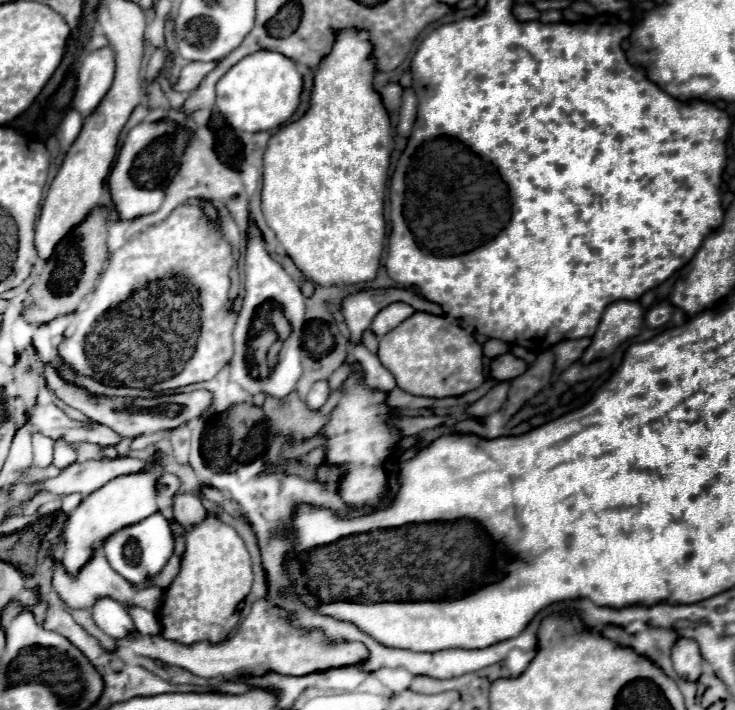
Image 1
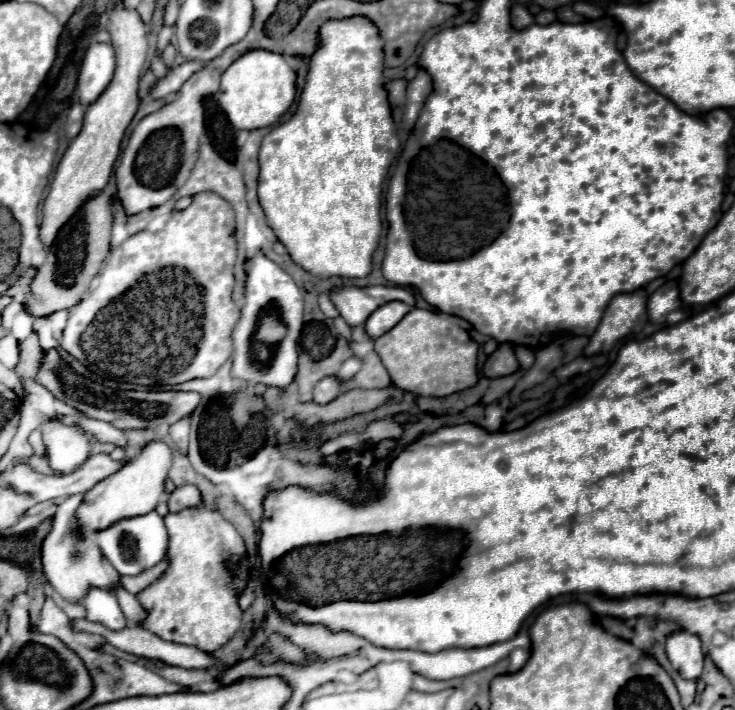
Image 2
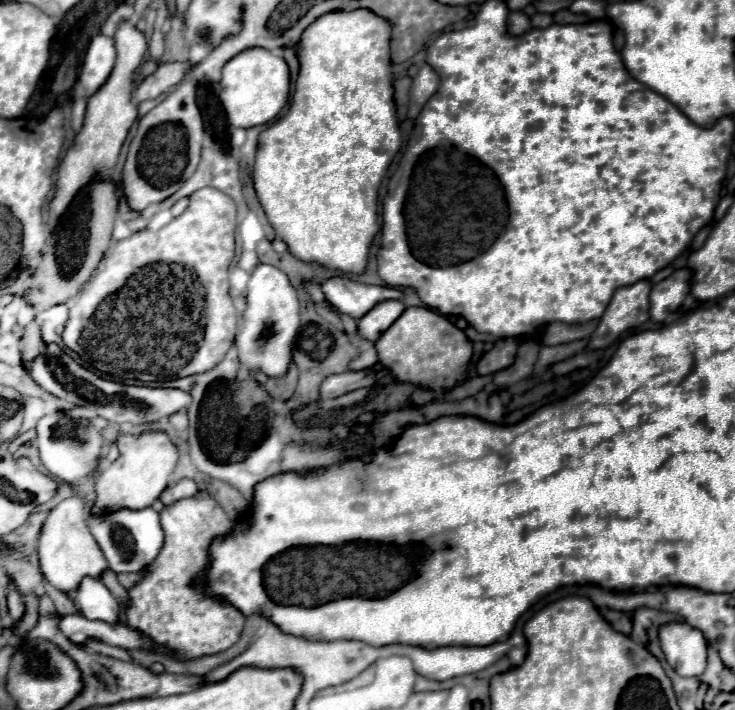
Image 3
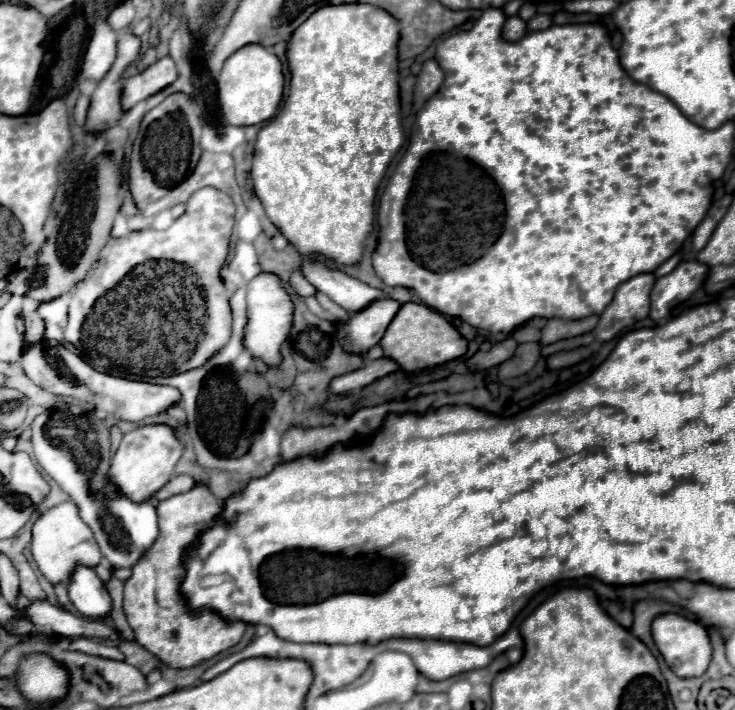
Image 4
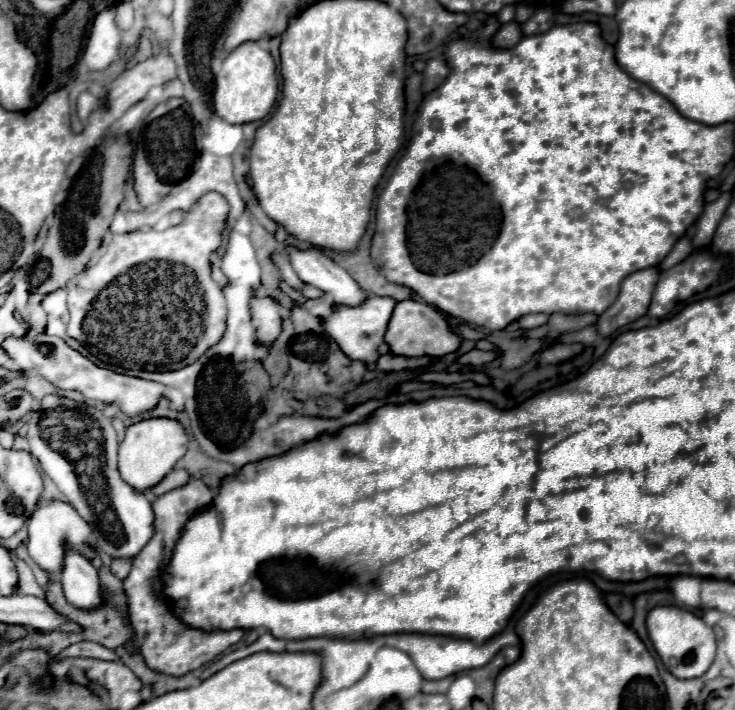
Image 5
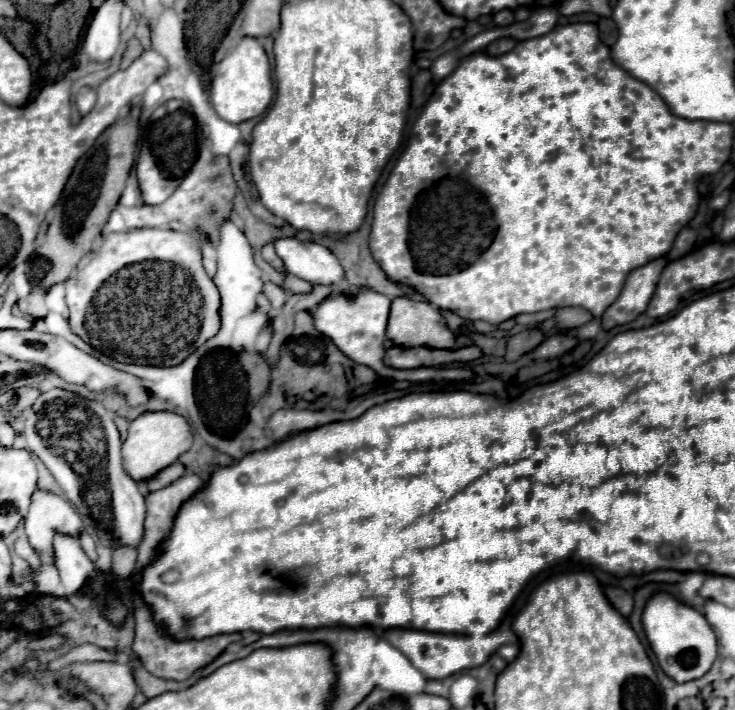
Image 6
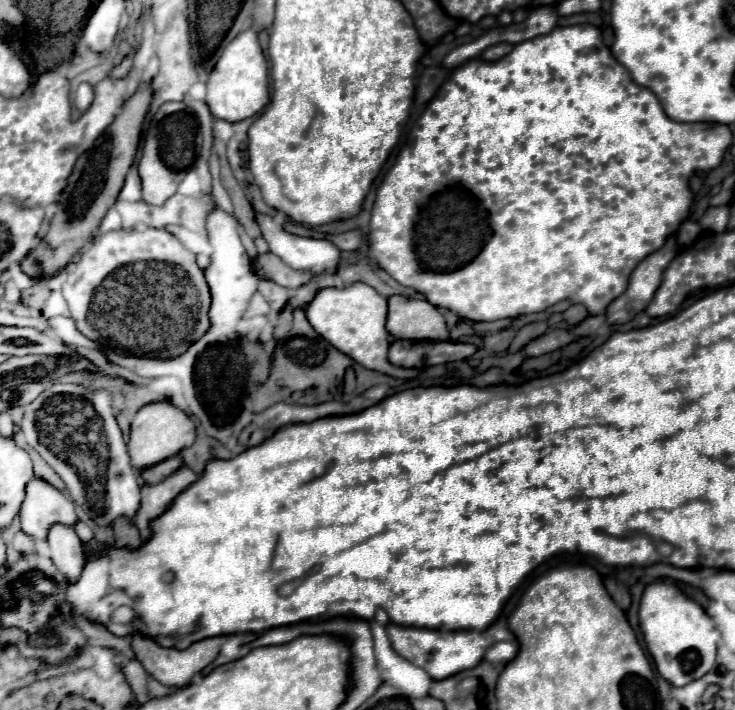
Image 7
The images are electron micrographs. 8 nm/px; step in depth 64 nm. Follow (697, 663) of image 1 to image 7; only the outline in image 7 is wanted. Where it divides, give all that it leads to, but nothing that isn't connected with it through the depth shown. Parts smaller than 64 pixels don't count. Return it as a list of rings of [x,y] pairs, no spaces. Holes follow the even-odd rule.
[[[662,580],[650,584],[644,590],[638,616],[648,652],[652,654],[658,672],[674,686],[686,686],[692,680],[702,678],[714,666],[718,630],[702,606],[684,596],[674,584]]]

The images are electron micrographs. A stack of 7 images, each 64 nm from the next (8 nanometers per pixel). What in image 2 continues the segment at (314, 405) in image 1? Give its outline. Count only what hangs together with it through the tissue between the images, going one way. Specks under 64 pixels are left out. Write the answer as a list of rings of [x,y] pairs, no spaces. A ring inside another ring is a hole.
[[[332,376],[320,380],[314,386],[312,402],[316,402],[316,404],[328,404],[328,402],[332,402],[338,396],[338,386],[340,386],[340,382],[336,378],[332,378]]]

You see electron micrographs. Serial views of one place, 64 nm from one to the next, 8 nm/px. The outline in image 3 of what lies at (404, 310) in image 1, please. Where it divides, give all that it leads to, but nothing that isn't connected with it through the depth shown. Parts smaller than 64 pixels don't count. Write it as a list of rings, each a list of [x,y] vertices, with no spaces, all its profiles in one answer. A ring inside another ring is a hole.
[[[400,300],[380,302],[366,316],[362,316],[358,320],[358,334],[376,342],[382,336],[382,332],[386,332],[400,318],[400,314],[404,310],[406,310],[406,306]]]

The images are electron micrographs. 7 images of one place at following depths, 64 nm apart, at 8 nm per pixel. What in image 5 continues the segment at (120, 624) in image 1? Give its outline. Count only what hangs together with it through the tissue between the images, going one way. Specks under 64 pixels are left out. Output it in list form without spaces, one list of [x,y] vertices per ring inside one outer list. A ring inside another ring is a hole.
[[[68,550],[60,572],[66,600],[78,610],[94,610],[102,606],[102,588],[96,568],[80,554]]]

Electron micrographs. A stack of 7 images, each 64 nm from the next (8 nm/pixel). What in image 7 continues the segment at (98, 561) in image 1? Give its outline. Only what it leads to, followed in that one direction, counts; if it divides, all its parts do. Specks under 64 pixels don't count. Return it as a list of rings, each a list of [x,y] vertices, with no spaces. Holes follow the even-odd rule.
[[[34,478],[26,488],[26,498],[20,512],[22,530],[34,538],[44,540],[52,524],[68,524],[74,528],[78,522],[74,502],[58,492],[48,482]]]

